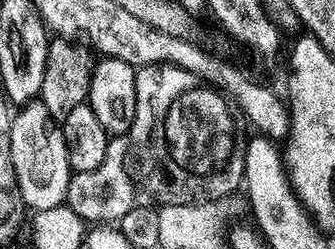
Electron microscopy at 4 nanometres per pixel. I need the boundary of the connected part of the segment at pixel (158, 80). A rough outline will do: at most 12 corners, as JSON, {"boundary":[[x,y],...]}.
{"boundary":[[137,69],[135,119],[65,200],[87,223],[242,188],[247,122],[191,71]]}

